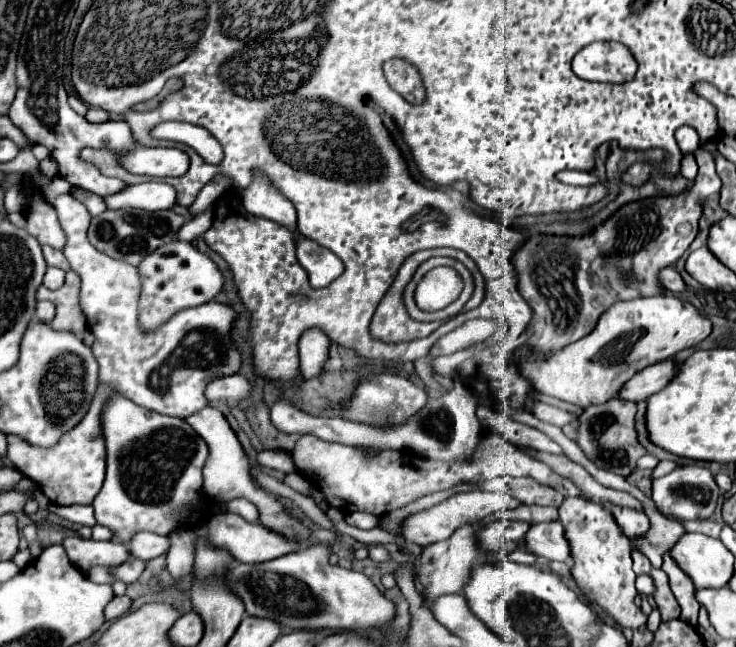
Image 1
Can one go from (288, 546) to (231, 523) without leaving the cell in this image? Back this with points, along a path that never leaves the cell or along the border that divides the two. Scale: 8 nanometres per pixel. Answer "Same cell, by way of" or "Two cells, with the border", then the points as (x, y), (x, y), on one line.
Same cell, by way of (259, 535)

